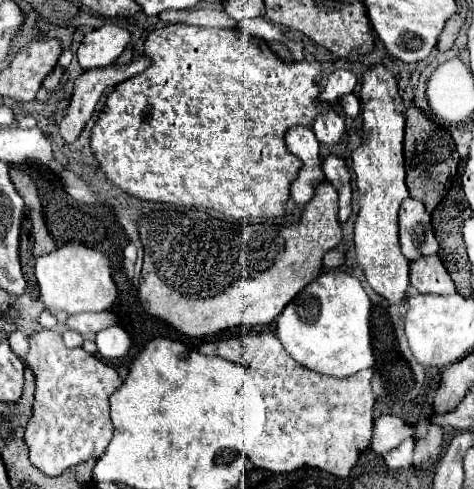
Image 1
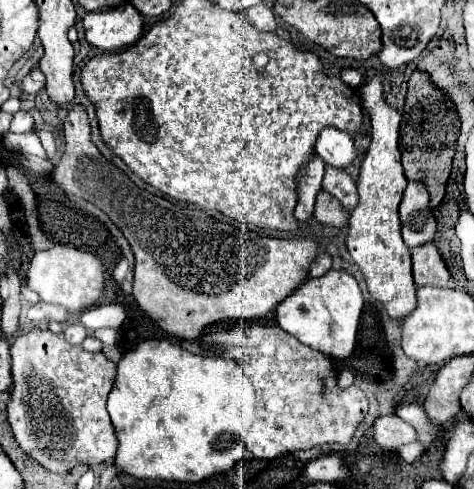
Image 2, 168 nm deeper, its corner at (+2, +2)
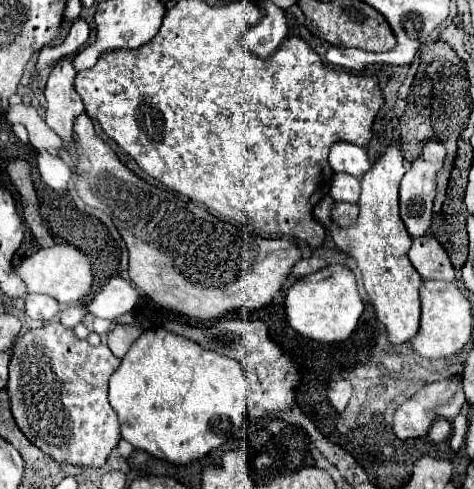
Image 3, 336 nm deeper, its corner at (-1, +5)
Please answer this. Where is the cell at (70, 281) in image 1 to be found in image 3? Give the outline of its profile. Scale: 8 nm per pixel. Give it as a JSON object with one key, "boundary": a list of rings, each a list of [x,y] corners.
{"boundary":[[[56,244],[50,248],[40,248],[36,254],[26,258],[16,268],[16,274],[26,282],[28,292],[48,294],[66,306],[82,302],[90,294],[90,288],[94,282],[90,260],[86,258],[86,254],[82,254],[78,248],[70,244]]]}

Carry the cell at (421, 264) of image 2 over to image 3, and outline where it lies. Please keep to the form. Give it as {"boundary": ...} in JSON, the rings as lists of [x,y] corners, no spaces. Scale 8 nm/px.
{"boundary":[[[424,234],[412,240],[412,248],[408,250],[412,266],[424,280],[446,280],[454,282],[454,268],[446,250],[432,234]]]}

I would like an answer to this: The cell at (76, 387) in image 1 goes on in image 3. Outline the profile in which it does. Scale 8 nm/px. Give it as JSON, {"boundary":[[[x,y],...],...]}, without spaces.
{"boundary":[[[48,322],[42,328],[28,330],[12,346],[10,380],[6,386],[10,396],[10,410],[18,428],[34,446],[38,446],[56,462],[104,466],[108,454],[122,440],[118,416],[108,402],[108,380],[118,366],[120,358],[116,358],[108,346],[90,346],[86,340],[76,338],[74,332],[64,328],[60,322]]]}

